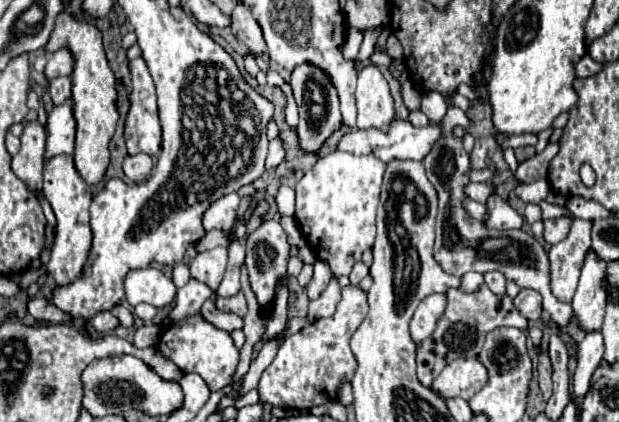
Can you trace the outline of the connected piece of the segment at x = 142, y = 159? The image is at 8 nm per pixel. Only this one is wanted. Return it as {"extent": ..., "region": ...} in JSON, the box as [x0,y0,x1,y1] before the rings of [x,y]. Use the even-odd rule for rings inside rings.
{"extent":[124,153,152,183],"region":[[[136,153],[136,155],[126,155],[124,157],[124,173],[128,179],[140,183],[144,181],[150,171],[152,171],[152,157],[146,153]]]}

